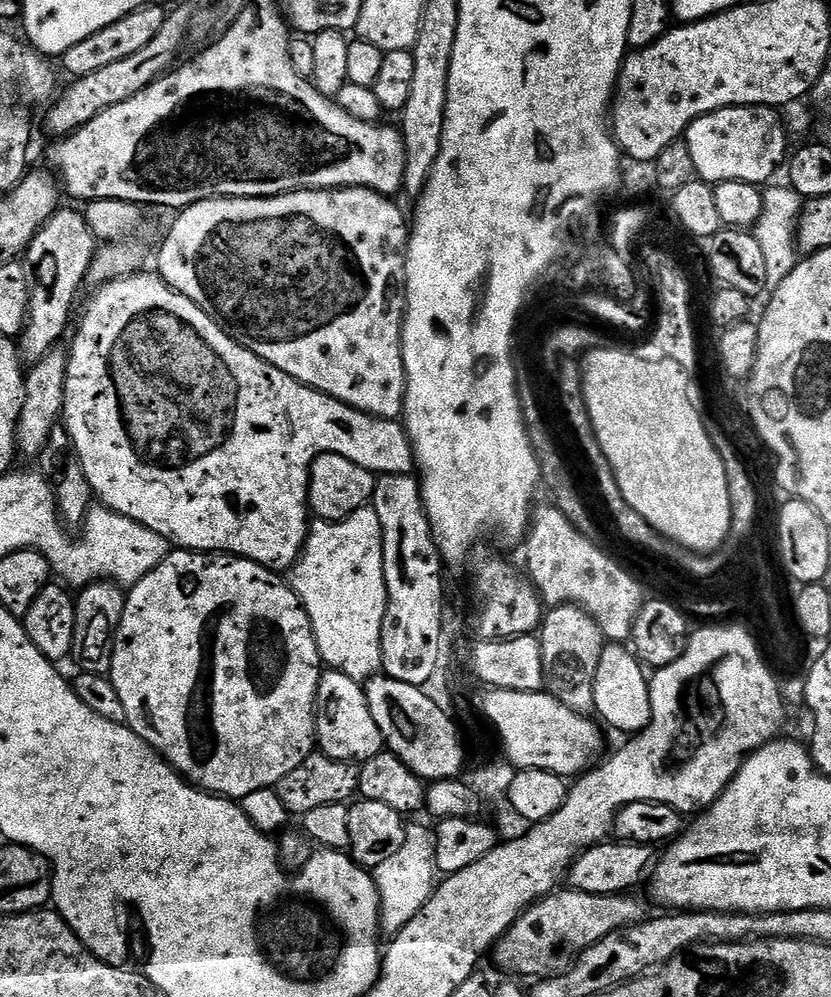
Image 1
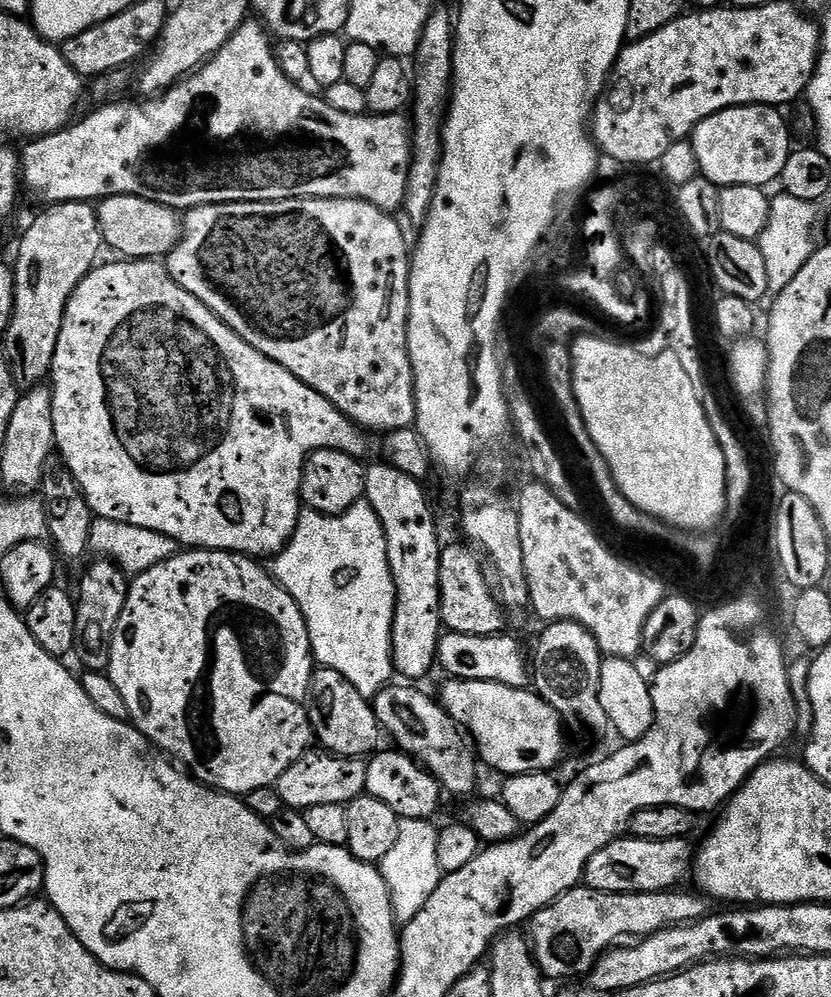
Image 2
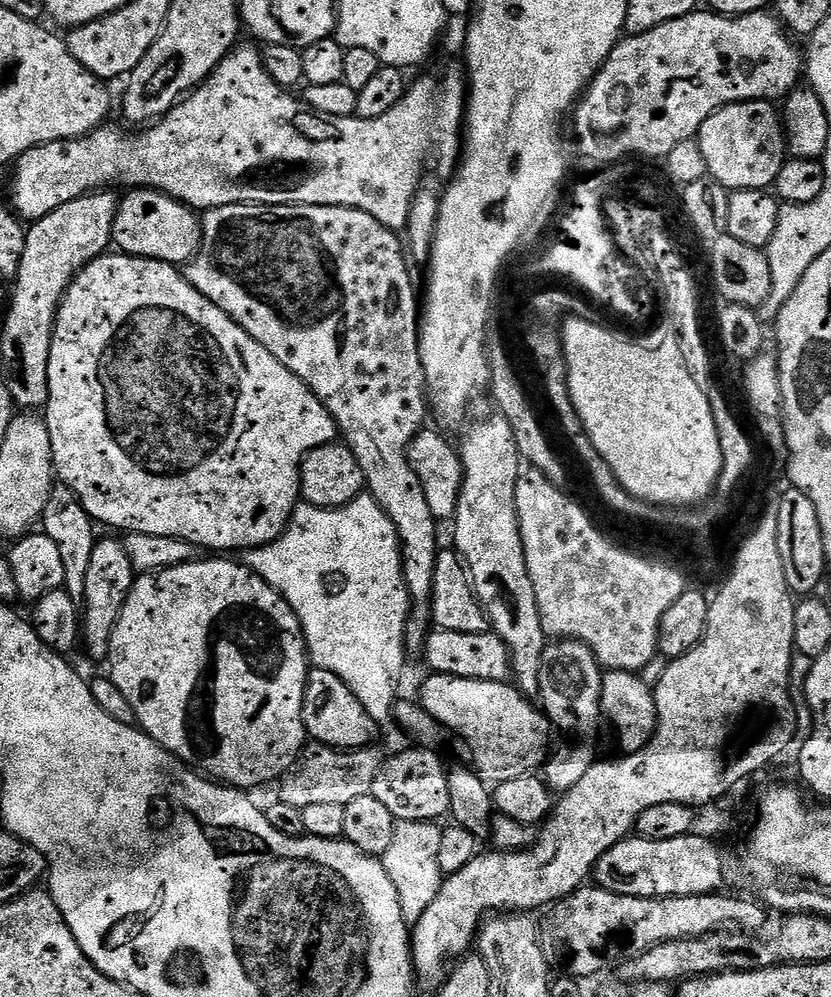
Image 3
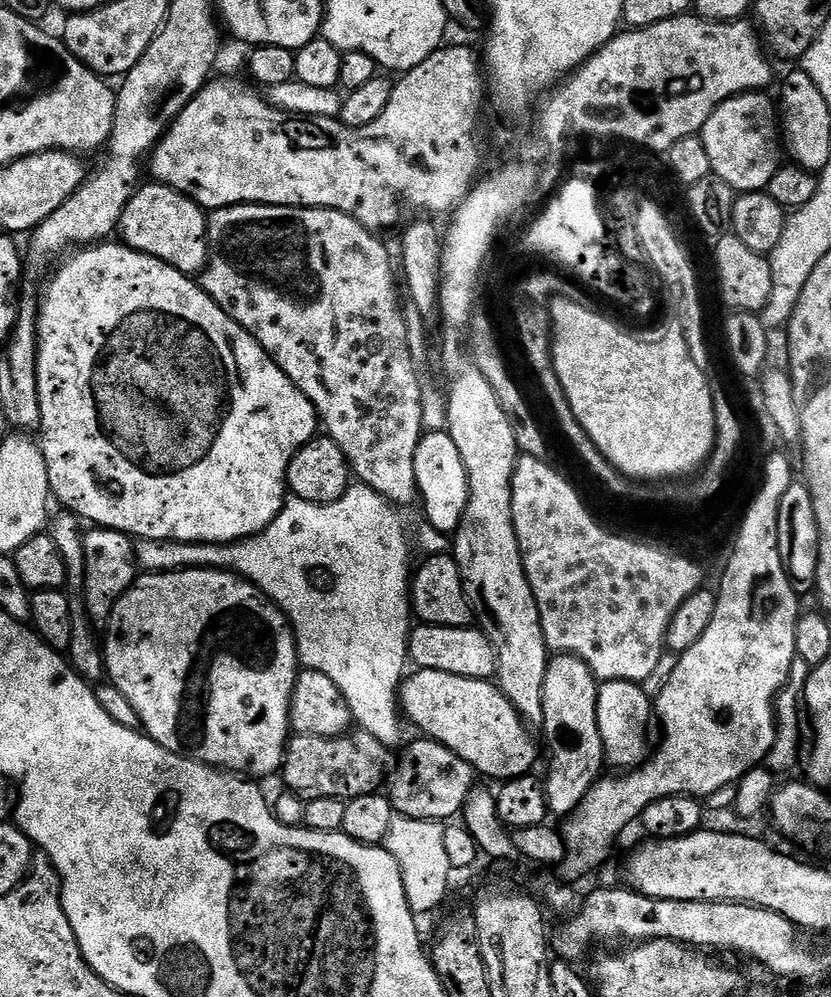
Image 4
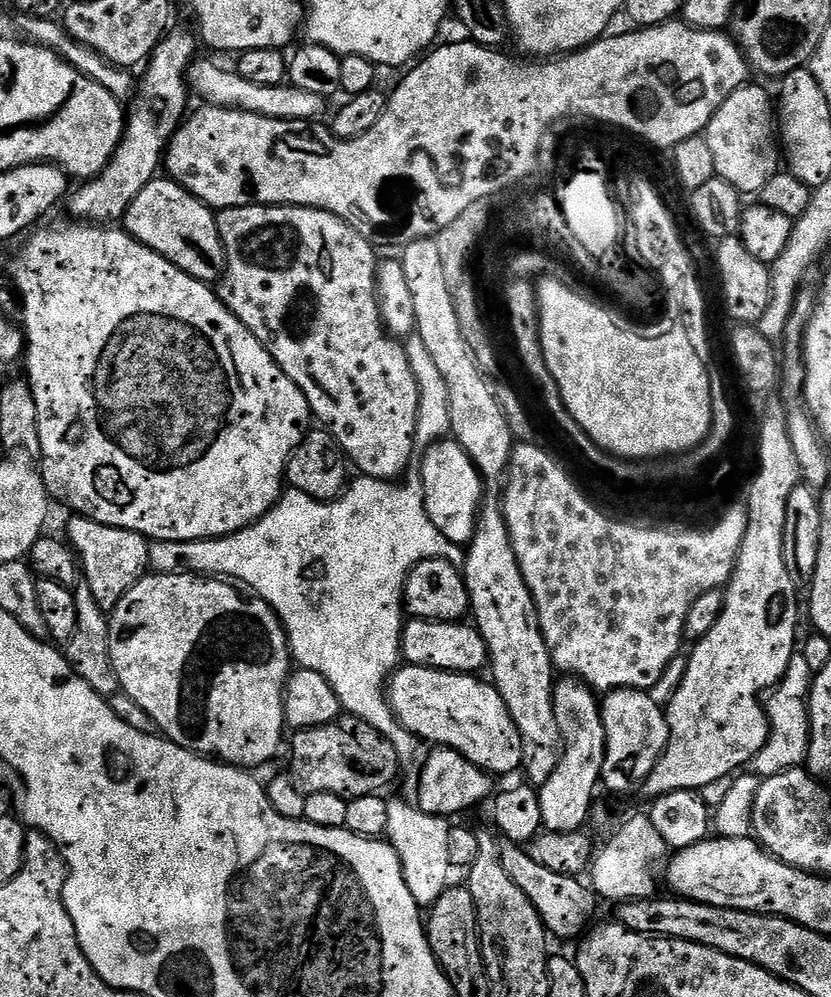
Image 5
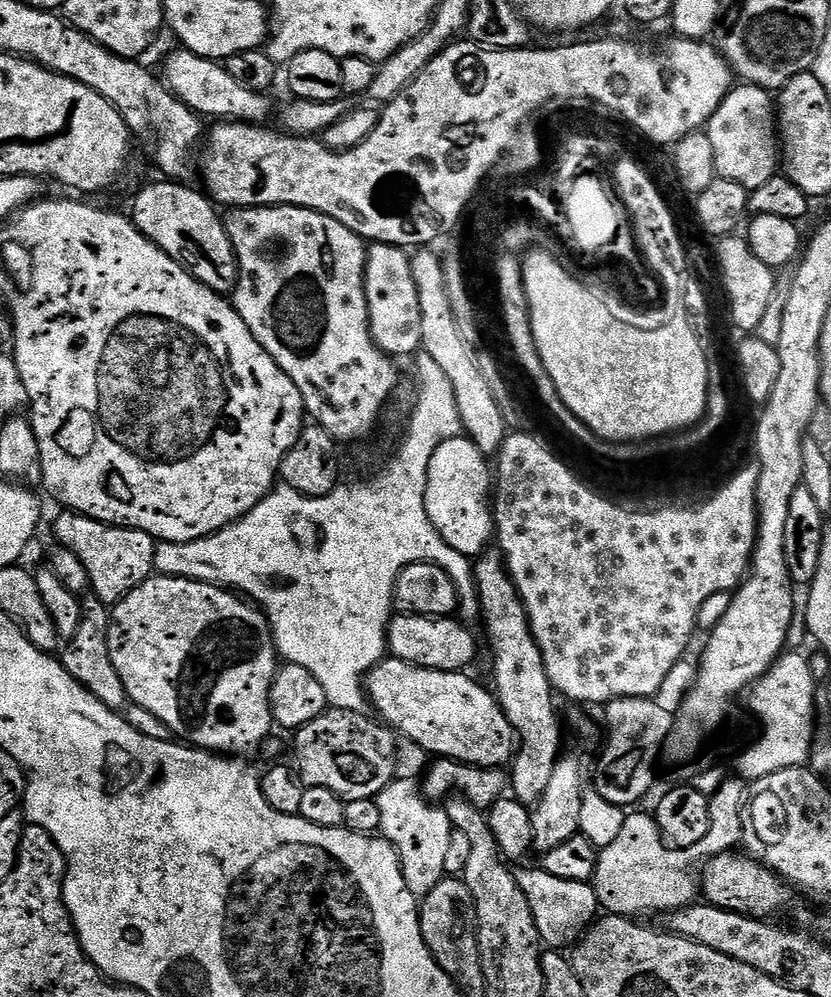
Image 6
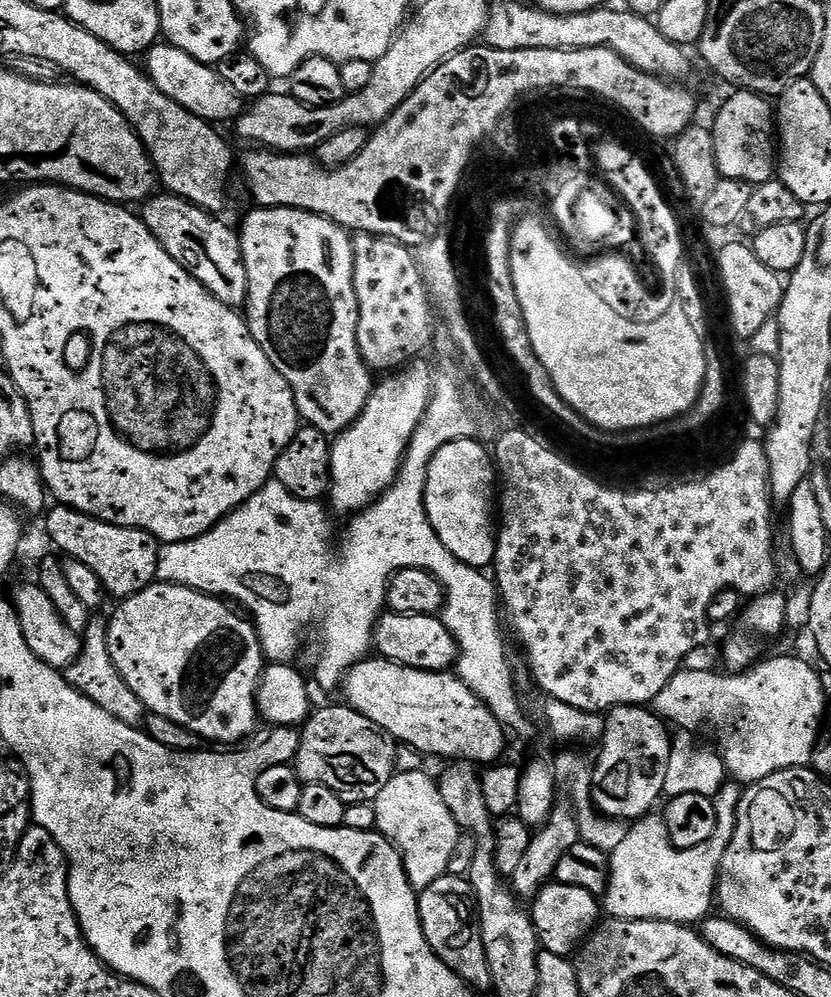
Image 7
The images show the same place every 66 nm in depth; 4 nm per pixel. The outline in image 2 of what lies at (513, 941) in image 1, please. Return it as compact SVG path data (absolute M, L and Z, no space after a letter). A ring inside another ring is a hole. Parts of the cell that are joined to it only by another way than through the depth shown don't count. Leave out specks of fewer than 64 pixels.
M583 886L574 887L532 916L526 928L532 957L549 981L568 980L571 976L587 977L597 958L609 948L617 947L629 938L643 938L663 928L689 924L709 915L709 901L703 895L691 896L680 891L603 892Z

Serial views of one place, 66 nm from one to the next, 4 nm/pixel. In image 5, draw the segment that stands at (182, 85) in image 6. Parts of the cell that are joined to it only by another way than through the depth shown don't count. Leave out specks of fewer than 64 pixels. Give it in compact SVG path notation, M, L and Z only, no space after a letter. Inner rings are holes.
M203 58L197 59L188 69L188 87L191 95L196 96L208 106L218 108L237 108L243 112L253 112L266 118L279 120L310 120L315 121L324 112L325 97L318 94L309 94L307 90L298 90L291 86L279 84L278 86L257 86L254 82L246 82L234 70L228 72L211 64Z

